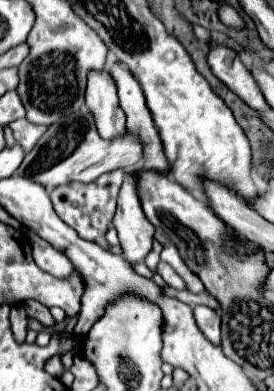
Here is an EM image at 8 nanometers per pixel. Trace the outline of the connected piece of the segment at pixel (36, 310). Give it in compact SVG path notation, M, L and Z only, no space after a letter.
M27 299L25 301L25 309L27 309L27 313L29 313L29 317L33 317L33 319L37 319L39 323L43 323L47 329L49 327L53 327L53 317L51 317L51 313L49 313L49 309L45 307L45 305L41 305L39 301L35 301L35 299Z

